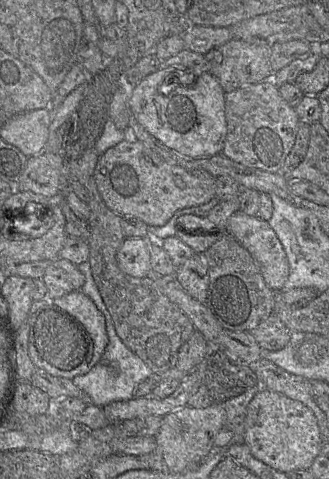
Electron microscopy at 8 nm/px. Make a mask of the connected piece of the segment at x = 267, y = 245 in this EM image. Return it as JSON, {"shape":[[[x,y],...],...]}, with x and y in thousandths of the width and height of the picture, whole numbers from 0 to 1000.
{"shape":[[[720,441],[681,484],[711,495],[784,549],[809,595],[830,608],[860,601],[878,549],[854,505],[815,461]]]}

